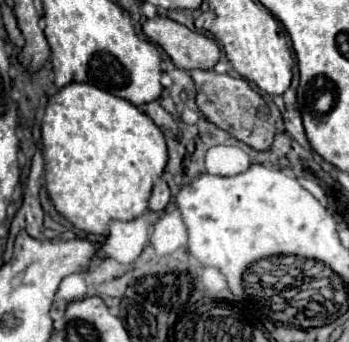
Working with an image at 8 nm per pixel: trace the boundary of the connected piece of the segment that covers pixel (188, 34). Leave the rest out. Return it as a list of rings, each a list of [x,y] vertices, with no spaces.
[[[155,17],[145,21],[143,33],[149,41],[165,49],[165,53],[179,69],[213,69],[221,55],[213,39],[191,31],[169,17]]]

